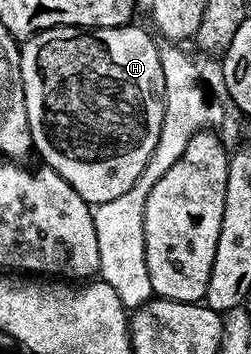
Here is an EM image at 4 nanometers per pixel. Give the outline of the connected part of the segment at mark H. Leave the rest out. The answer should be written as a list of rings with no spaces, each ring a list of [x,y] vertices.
[[[131,22],[123,24],[120,28],[49,28],[43,32],[29,37],[21,45],[20,48],[20,74],[24,82],[24,106],[28,106],[28,126],[30,127],[30,142],[35,153],[42,155],[41,163],[47,168],[51,168],[56,174],[60,174],[60,178],[64,178],[64,182],[68,182],[72,186],[72,190],[76,190],[76,194],[80,194],[80,198],[84,198],[86,203],[91,206],[97,206],[104,202],[112,202],[112,198],[120,198],[120,194],[124,194],[124,190],[132,190],[132,182],[136,182],[136,178],[140,178],[140,174],[144,170],[144,166],[148,166],[148,158],[152,158],[152,150],[156,150],[156,138],[160,138],[160,126],[164,122],[164,98],[166,97],[166,87],[164,86],[164,70],[160,70],[160,54],[158,53],[159,45],[154,44],[154,40],[142,28],[137,28],[137,23]]]

